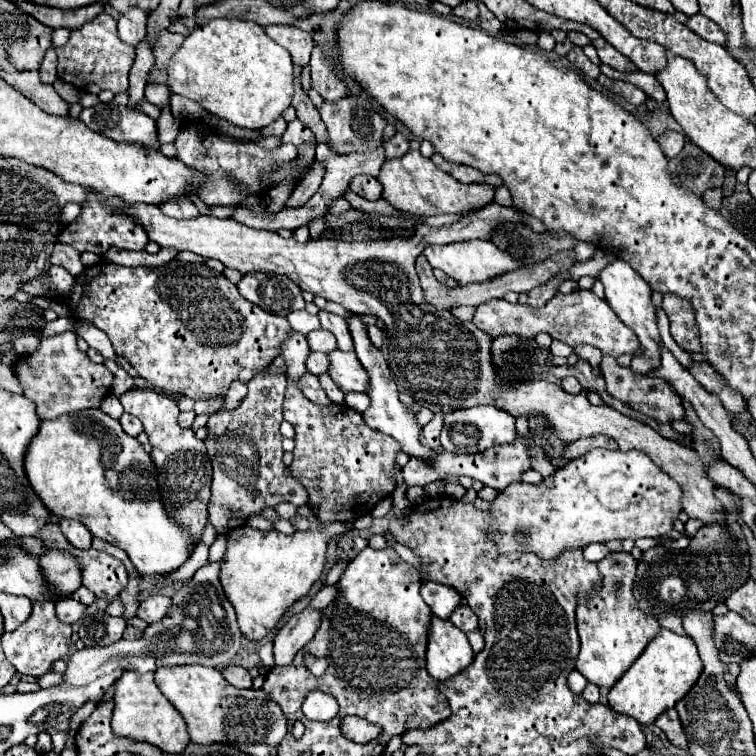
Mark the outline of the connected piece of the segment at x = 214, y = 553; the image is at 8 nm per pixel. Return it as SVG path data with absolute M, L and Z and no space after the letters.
M217 536L217 540L209 548L209 562L217 562L225 556L227 550L227 536Z

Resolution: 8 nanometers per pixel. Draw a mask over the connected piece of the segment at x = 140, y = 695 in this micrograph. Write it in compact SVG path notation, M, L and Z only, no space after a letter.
M123 672L123 676L117 680L113 700L115 700L115 710L113 710L111 728L115 734L155 744L163 752L171 752L171 754L181 754L185 746L191 742L183 716L161 694L161 690L155 684L153 672L147 672L147 674Z

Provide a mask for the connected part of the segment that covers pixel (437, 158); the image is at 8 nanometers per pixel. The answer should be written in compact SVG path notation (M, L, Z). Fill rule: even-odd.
M433 154L431 160L447 174L451 174L455 180L459 182L477 182L477 184L489 184L493 188L499 188L503 182L497 174L483 174L481 170L477 168L471 168L471 166L461 166L461 164L453 164L453 162L447 162L441 154Z

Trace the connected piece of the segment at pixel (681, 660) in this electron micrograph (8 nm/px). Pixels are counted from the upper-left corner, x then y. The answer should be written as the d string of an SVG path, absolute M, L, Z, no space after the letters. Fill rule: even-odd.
M661 628L659 636L651 640L651 644L641 652L633 666L609 690L609 706L619 714L635 718L639 724L649 724L663 710L675 706L675 702L681 700L687 690L699 680L701 672L703 662L691 636L675 634L667 628Z

